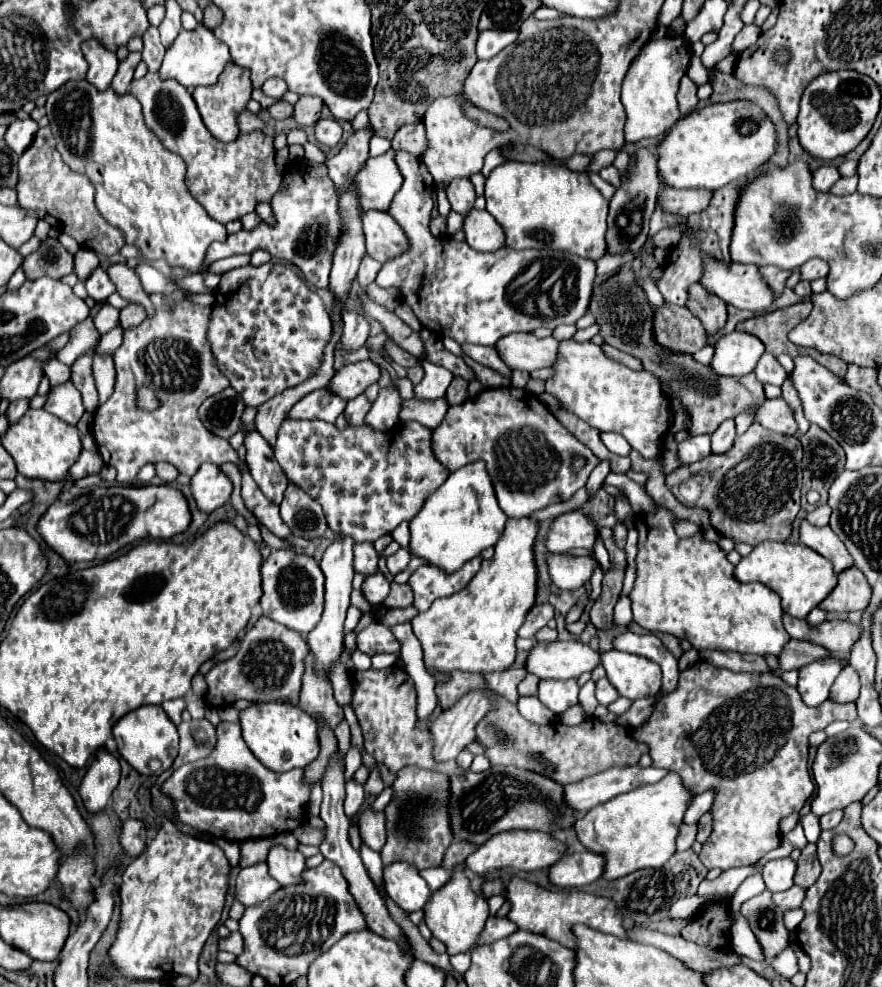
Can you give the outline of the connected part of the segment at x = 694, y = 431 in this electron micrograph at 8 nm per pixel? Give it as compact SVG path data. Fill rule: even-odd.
M623 270L617 276L609 278L607 282L601 282L601 284L597 282L593 290L589 312L597 316L597 324L601 326L601 336L607 340L609 346L615 346L639 358L647 372L655 374L663 382L669 382L671 398L677 398L681 404L685 404L685 408L691 414L689 436L711 434L723 420L735 418L749 406L755 408L765 402L763 384L759 384L753 372L751 376L739 376L739 378L715 376L709 366L695 362L689 354L673 354L661 348L653 340L651 304L647 302L643 288L635 284L635 276L631 270Z

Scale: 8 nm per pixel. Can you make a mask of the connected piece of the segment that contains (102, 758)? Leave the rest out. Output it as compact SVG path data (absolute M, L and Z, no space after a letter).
M101 750L95 754L79 788L83 806L87 812L101 812L109 804L111 794L117 788L119 774L121 774L121 768L113 754L109 754L107 750Z

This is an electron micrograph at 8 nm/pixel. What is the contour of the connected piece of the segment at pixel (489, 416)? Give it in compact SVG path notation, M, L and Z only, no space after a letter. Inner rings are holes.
M515 386L487 388L479 396L449 406L445 420L433 430L435 458L455 472L475 460L487 462L487 472L493 480L501 510L511 516L529 516L541 508L569 500L579 488L587 484L591 470L599 458L579 442L529 390ZM573 454L587 458L587 466L579 472L571 470Z

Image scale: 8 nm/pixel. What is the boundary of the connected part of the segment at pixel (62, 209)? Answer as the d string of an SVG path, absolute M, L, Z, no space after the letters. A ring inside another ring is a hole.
M39 128L31 146L19 156L19 206L37 212L37 216L49 222L59 232L69 234L79 246L91 248L103 256L115 256L125 246L123 234L113 224L107 224L99 210L95 208L95 188L87 176L73 172L65 166L61 154L57 152L51 128Z

